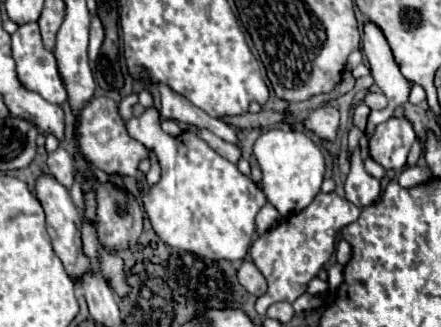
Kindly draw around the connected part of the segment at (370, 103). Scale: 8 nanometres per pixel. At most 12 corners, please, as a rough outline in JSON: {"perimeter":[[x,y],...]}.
{"perimeter":[[368,94],[364,104],[372,110],[384,110],[388,100],[384,94]]}

